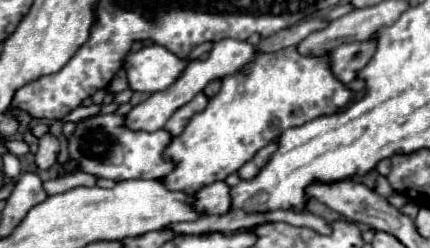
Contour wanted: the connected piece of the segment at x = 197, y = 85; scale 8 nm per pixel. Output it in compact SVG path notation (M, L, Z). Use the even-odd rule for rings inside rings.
M221 39L213 45L211 53L207 59L195 59L189 61L187 69L183 71L183 75L165 91L153 93L149 99L145 99L143 103L135 105L127 115L125 115L125 127L133 129L133 131L157 131L161 129L167 119L185 103L189 103L197 93L201 93L205 89L205 85L213 79L223 79L227 75L233 75L237 71L241 71L249 61L253 61L257 55L257 49L245 41L237 41L237 39Z

